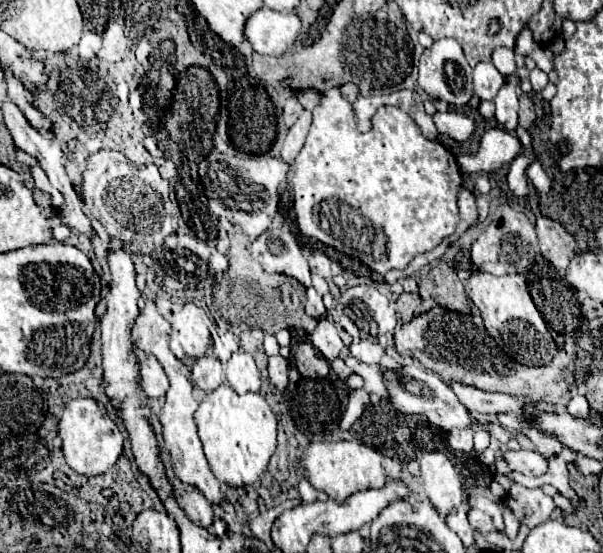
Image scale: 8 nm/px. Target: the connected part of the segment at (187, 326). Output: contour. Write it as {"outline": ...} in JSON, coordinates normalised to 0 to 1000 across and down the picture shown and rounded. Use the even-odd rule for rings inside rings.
{"outline":[[[307,548],[303,555],[290,559],[284,573],[284,591],[287,599],[280,627],[297,653],[340,642],[343,624],[350,620],[350,602],[347,602],[347,573],[333,555]]]}

